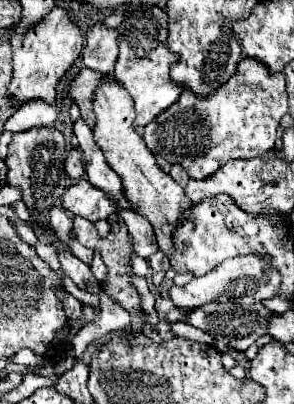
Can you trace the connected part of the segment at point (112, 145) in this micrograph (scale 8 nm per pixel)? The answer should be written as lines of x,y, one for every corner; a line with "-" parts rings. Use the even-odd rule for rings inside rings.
105,75
99,89
95,89
93,111
97,117
95,127
93,127
95,143
103,151
111,169
117,175
121,175
129,203
133,207
137,207
137,211
145,219
149,219
149,223
153,225
159,249
167,255
173,253
171,231
177,227
181,215
189,209
191,201
185,197
183,187
179,187
171,175
167,175
159,169
153,153
147,149
143,137
137,135
137,131
133,129
133,121
135,121
133,99
129,97
129,93
125,93
123,85
117,85
117,81
113,81
113,75

